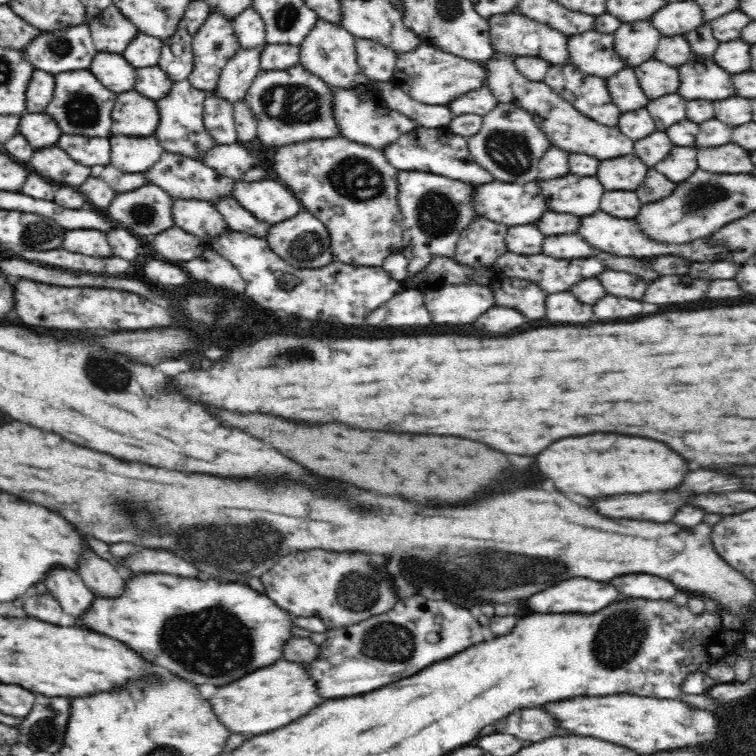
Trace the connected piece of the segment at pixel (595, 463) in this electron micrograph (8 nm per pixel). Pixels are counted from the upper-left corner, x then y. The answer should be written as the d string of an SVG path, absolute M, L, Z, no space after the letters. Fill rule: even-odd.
M622 434L562 438L550 444L550 448L546 448L536 458L542 476L552 478L560 492L576 492L586 498L670 490L678 486L688 472L686 460L672 452L666 444ZM608 440L612 442L608 444ZM602 444L606 444L606 448Z

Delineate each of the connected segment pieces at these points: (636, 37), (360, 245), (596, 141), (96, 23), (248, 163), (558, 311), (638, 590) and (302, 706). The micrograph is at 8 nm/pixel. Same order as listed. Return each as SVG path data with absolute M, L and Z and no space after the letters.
M651 19L621 23L614 34L614 49L629 68L653 59L659 40L663 38Z
M346 137L308 139L300 144L277 147L274 154L274 170L279 180L301 202L304 210L321 220L330 233L330 251L334 260L351 265L367 267L382 266L390 254L400 252L402 246L402 216L398 207L398 172L388 163L382 150L355 143Z
M496 51L485 63L488 70L486 86L496 96L498 102L526 109L554 146L565 151L568 150L570 153L582 152L582 154L594 156L598 160L626 156L626 154L634 152L634 142L632 139L626 138L626 135L617 126L607 127L589 116L584 116L574 108L573 104L560 97L544 81L532 81L522 76L522 73L516 69L514 56Z
M114 4L92 17L88 25L98 53L122 54L123 50L139 33Z
M239 143L214 146L198 160L206 167L214 168L218 175L235 181L254 182L268 178L266 166L260 166L252 152Z
M570 292L548 294L546 298L546 318L560 324L582 324L592 320L592 306L578 302Z
M626 574L612 580L618 592L634 598L650 598L650 600L670 600L677 594L676 586L670 580L650 576L650 574Z
M282 658L272 666L258 668L248 676L234 680L232 684L220 686L208 702L212 704L212 710L218 716L218 720L230 732L256 736L298 720L300 716L308 714L314 706L318 706L322 698L316 694L314 682L311 676L304 672L304 668Z

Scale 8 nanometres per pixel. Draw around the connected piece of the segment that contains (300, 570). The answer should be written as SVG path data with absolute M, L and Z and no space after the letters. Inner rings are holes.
M292 552L284 556L272 570L262 576L266 594L290 614L303 617L318 617L327 628L345 627L381 615L394 608L398 602L396 588L386 582L372 568L372 558L368 554L350 552ZM342 578L342 588L340 588Z

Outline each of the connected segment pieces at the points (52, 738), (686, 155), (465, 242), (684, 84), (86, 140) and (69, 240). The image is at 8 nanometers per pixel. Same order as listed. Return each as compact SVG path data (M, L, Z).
M35 696L32 710L20 724L18 742L29 746L33 752L45 750L59 752L64 740L71 709L71 700L62 696Z
M674 148L670 152L670 156L666 156L666 160L662 160L660 164L654 166L654 170L658 170L660 174L664 174L668 180L672 182L684 182L690 178L696 166L696 150L694 148Z
M484 216L474 218L461 233L454 260L466 266L490 267L507 251L506 230L509 226Z
M692 53L689 62L678 67L680 84L678 95L686 100L726 100L737 96L736 87L732 84L733 75L715 63L712 57L699 56Z
M64 134L58 139L57 145L63 148L72 160L88 166L106 166L110 164L109 138L86 137L80 134Z
M94 228L84 230L68 230L64 236L64 249L70 252L80 252L86 256L112 256L110 246L106 242L106 234Z

